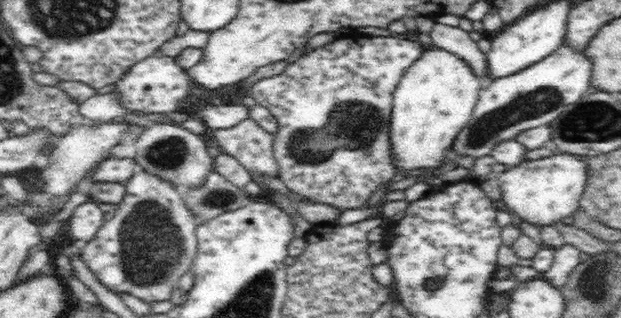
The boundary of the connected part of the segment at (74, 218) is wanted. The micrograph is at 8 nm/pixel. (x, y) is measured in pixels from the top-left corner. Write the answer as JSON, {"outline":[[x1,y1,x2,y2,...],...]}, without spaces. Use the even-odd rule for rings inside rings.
{"outline":[[95,200,85,201,73,210,68,220,69,230,78,243,93,240,103,226,103,211]]}

